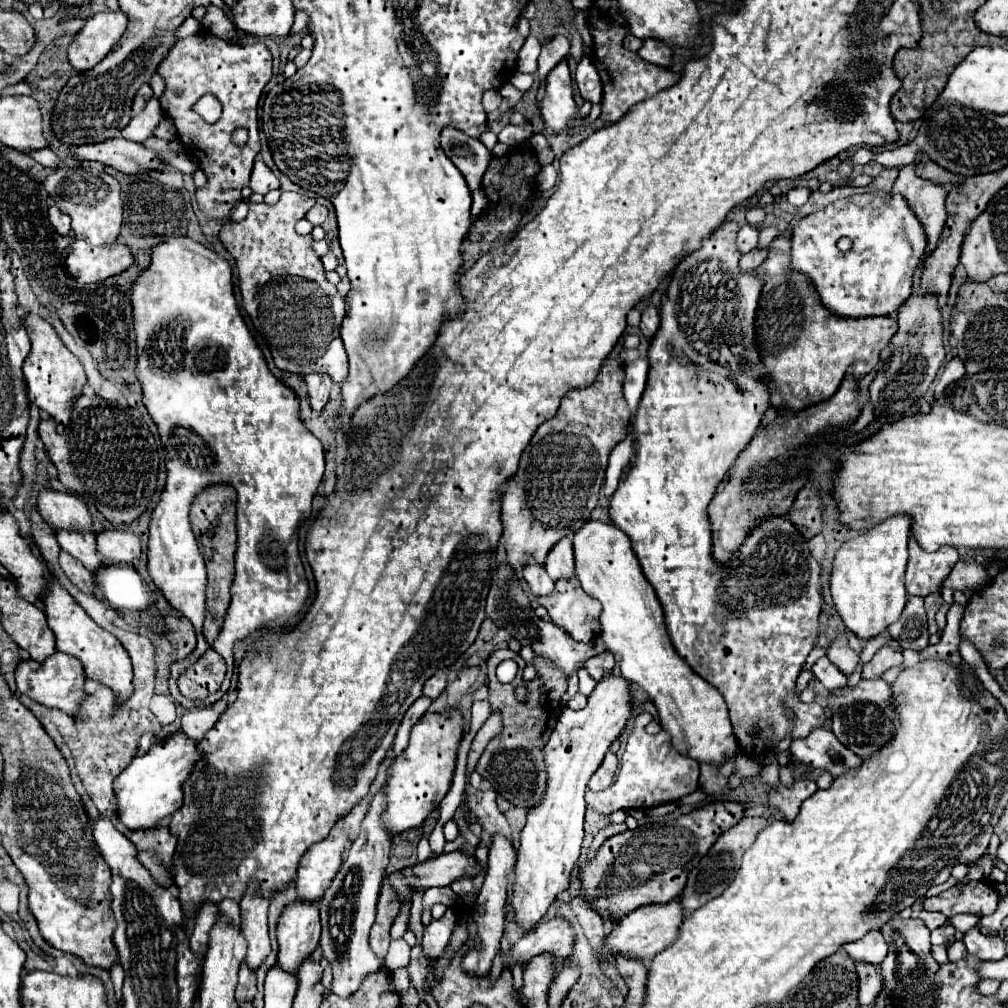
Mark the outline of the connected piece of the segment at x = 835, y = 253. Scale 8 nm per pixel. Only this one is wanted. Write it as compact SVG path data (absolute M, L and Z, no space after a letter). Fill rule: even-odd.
M869 191L869 193L863 193L863 195L853 195L853 197L849 197L849 199L835 201L833 205L817 211L817 213L813 213L813 215L803 217L803 219L799 221L799 225L793 229L791 243L793 243L793 247L791 247L793 269L797 269L797 271L803 273L803 275L809 275L809 279L813 281L813 285L817 287L817 291L819 291L819 295L821 295L823 305L825 305L829 311L833 311L833 313L837 313L837 315L843 315L843 317L875 317L875 315L893 317L893 315L897 315L897 309L905 303L905 299L907 299L909 293L911 293L913 271L915 271L915 267L919 265L921 255L925 253L925 245L927 245L925 235L923 235L923 227L921 227L921 223L917 221L917 217L913 215L913 211L909 209L909 205L905 203L905 199L899 197L899 195L891 197L891 193L883 193L883 191ZM841 237L849 237L849 239L853 241L853 247L851 247L847 253L843 253L843 251L837 249L837 241L839 241Z

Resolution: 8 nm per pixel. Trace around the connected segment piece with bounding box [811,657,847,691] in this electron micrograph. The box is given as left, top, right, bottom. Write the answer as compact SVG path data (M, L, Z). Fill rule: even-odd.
M827 657L817 659L811 671L813 671L815 679L819 679L829 691L831 691L833 687L845 687L845 685L847 685L847 677L845 677Z

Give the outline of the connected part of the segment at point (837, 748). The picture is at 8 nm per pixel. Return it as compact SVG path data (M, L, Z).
M825 727L813 729L805 739L795 739L789 751L801 763L809 767L821 767L833 777L839 777L847 769L855 769L861 765L861 759L845 745L841 745L833 731Z

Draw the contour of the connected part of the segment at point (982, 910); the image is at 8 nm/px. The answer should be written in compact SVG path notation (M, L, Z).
M981 879L981 881L965 881L963 887L961 887L961 883L957 883L951 889L943 891L943 893L939 893L935 897L925 899L923 907L925 907L925 911L941 911L945 917L953 917L953 915L959 915L959 913L991 915L997 909L997 903L999 903L997 891L993 889L993 885L987 879Z

